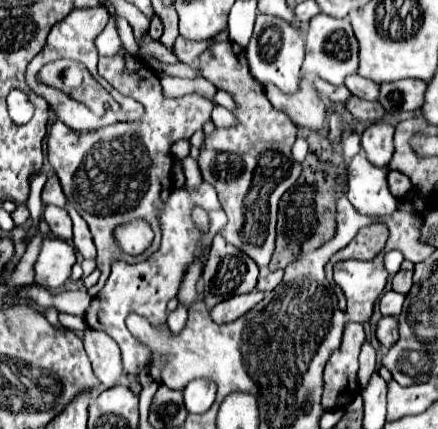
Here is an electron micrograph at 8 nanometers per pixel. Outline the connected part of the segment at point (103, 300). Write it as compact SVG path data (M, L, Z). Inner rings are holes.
M204 182L202 188L200 188L200 200L202 202L188 202L188 188L186 186L176 188L170 194L170 198L166 202L166 208L162 210L162 216L160 216L160 222L162 222L162 246L160 246L160 250L154 252L148 260L144 260L140 264L134 264L134 266L130 266L126 262L114 262L108 282L104 284L100 294L94 296L92 304L86 310L84 318L86 318L88 326L96 328L96 330L104 330L120 346L126 374L138 374L142 368L146 368L150 364L150 350L144 344L140 344L128 332L128 328L124 324L126 316L130 312L136 312L140 316L146 316L154 324L166 322L166 318L168 318L166 304L168 304L170 298L174 298L178 294L182 274L192 264L196 246L202 238L202 234L198 232L198 228L192 222L190 210L196 204L206 208L206 210L220 210L216 190L208 182Z

